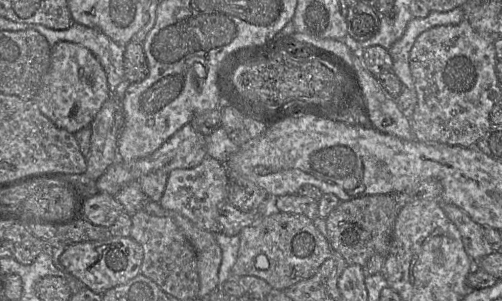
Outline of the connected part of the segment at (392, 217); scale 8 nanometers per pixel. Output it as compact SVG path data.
M391 194L366 195L340 201L325 218L327 240L332 250L342 255L347 265L358 264L363 268L372 255L387 256L399 210L396 196Z

